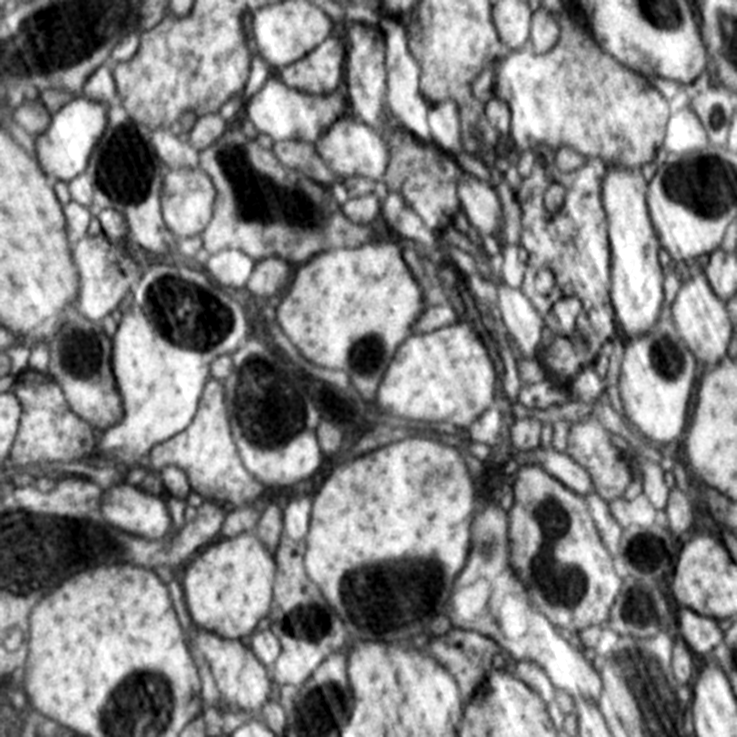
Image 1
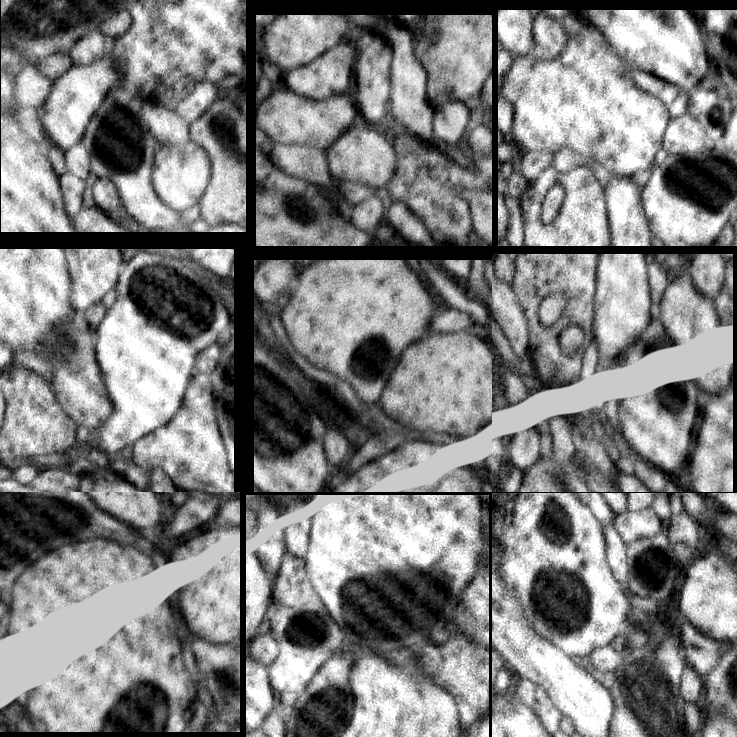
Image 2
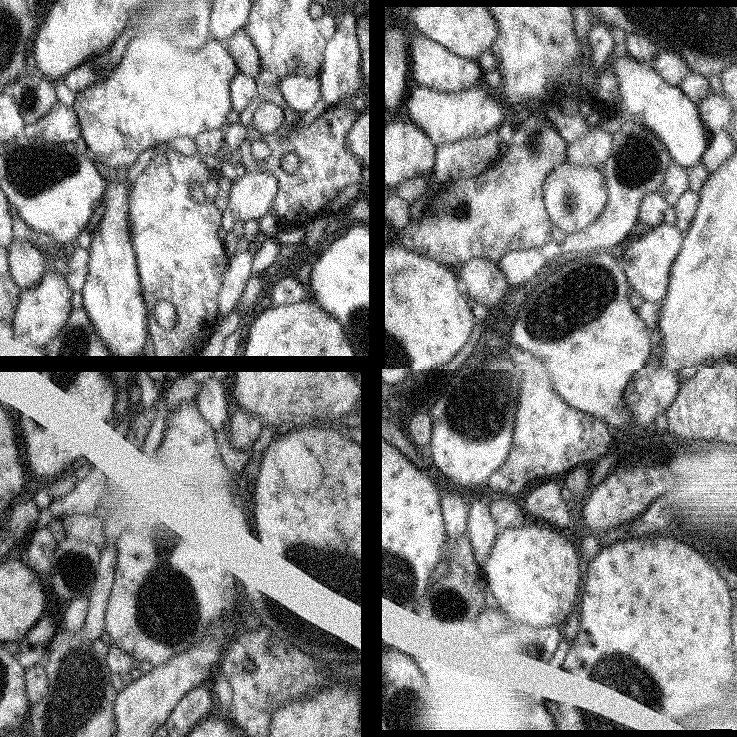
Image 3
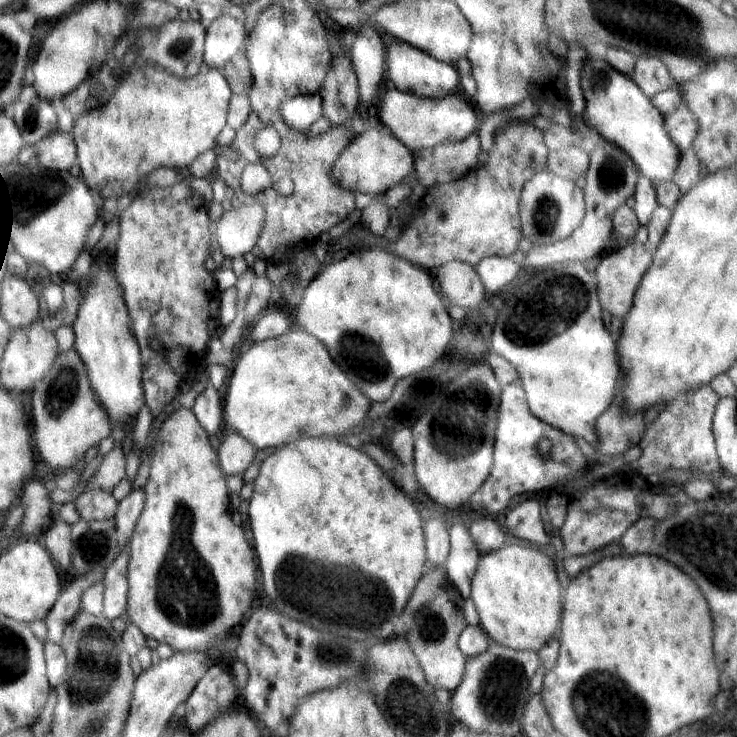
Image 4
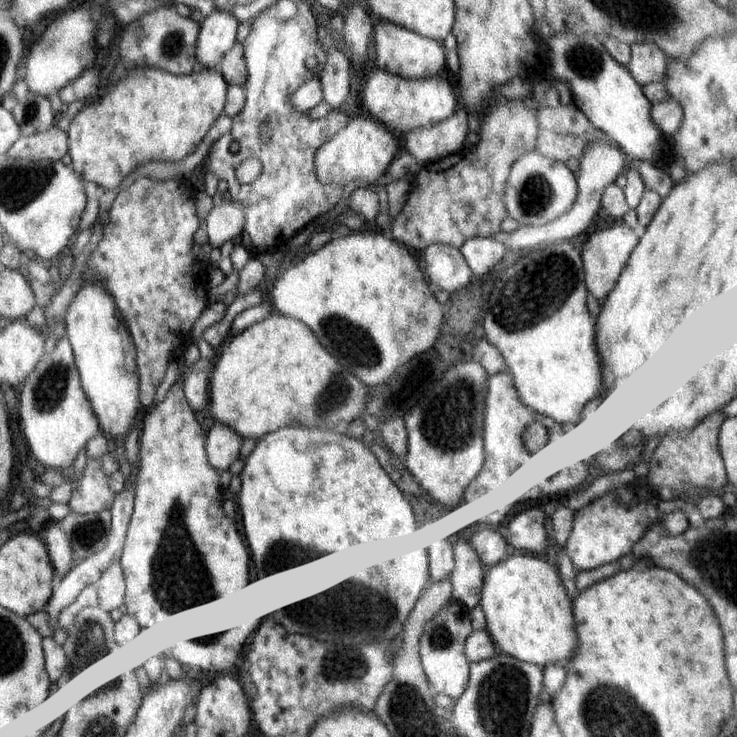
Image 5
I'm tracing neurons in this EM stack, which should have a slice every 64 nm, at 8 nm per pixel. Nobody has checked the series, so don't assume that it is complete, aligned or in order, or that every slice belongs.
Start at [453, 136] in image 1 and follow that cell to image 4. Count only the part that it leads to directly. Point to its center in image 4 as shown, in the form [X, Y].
[301, 112]

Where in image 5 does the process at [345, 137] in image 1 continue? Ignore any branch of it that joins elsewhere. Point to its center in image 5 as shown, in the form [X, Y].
[362, 152]

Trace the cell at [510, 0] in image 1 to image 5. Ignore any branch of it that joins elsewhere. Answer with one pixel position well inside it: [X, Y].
[220, 31]

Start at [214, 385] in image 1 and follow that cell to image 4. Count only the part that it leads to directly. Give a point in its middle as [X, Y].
[520, 470]

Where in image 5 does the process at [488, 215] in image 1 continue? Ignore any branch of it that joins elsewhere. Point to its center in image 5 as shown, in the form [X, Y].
[225, 223]

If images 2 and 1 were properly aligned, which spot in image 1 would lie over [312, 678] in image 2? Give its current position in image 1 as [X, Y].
[314, 673]

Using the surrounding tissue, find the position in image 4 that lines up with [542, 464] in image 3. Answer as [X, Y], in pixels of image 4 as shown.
[523, 482]

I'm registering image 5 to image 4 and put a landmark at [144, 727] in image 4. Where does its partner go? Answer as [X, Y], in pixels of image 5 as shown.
[150, 736]

